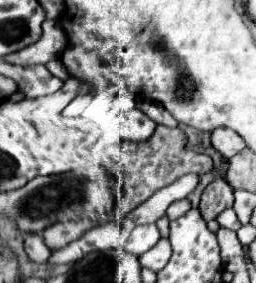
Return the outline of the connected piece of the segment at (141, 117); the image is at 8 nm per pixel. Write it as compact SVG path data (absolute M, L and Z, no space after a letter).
M135 108L135 110L131 110L127 114L123 130L121 130L121 136L127 142L145 142L153 134L155 126L157 124L149 116L145 116L141 110Z

